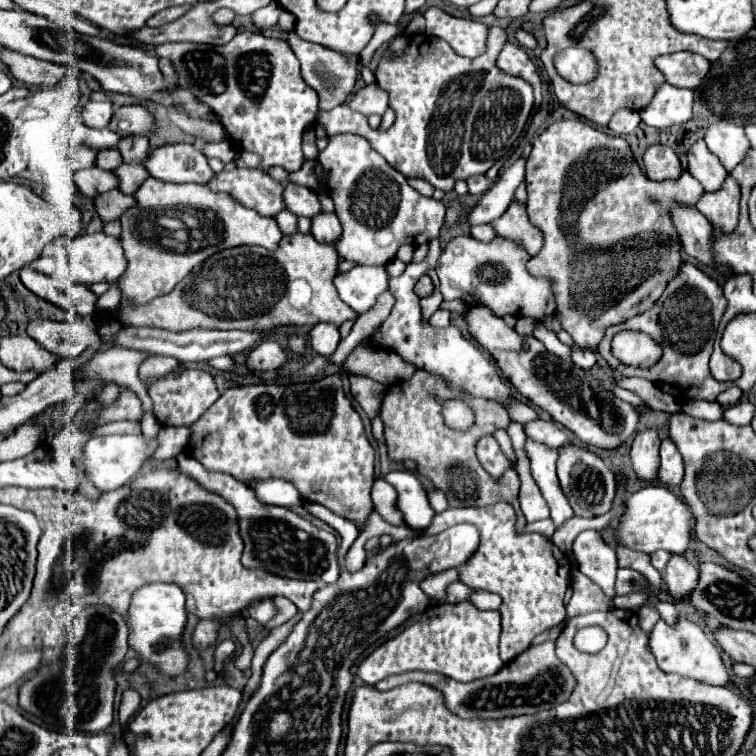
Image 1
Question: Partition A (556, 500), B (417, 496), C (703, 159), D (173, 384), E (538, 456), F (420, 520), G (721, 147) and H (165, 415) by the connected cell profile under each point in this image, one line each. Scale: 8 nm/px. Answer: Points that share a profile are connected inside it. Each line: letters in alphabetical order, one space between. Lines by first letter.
A E
B F
C
D H
G

